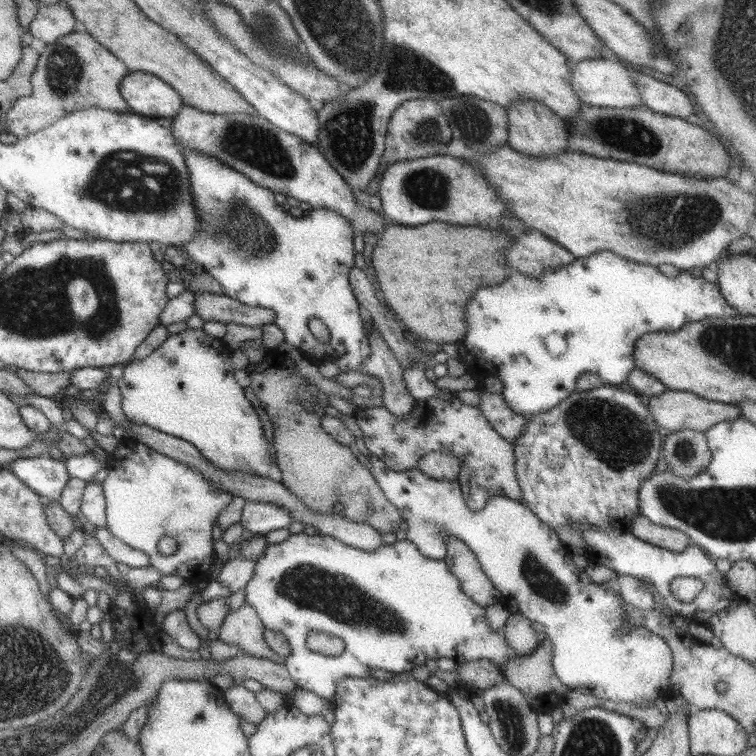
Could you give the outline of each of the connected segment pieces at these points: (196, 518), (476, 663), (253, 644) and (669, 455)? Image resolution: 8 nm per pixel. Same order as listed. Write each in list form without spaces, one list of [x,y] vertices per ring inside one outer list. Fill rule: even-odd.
[[[121,442],[117,443],[114,453],[107,460],[107,477],[101,482],[101,490],[105,499],[105,526],[111,534],[132,549],[139,549],[149,557],[149,565],[161,574],[179,576],[190,585],[209,581],[209,566],[216,558],[212,548],[211,528],[219,511],[229,505],[233,499],[231,492],[221,490],[219,486],[195,474],[193,468],[179,464],[171,458],[165,458],[141,442],[135,443],[136,451],[127,448]],[[167,535],[177,543],[177,549],[169,555],[161,555],[157,551],[157,542],[161,536]]]
[[[477,659],[456,666],[459,679],[467,686],[487,689],[503,679],[502,670],[494,662]]]
[[[244,602],[237,610],[231,610],[225,616],[217,629],[217,639],[227,645],[234,644],[237,650],[242,650],[242,654],[283,664],[284,659],[267,647],[264,641],[265,629],[256,611]]]
[[[685,429],[669,432],[662,446],[661,454],[667,463],[667,471],[676,478],[694,478],[711,461],[704,431]]]

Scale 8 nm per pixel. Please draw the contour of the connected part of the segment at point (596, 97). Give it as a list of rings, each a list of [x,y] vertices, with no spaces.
[[[597,58],[583,59],[576,63],[570,63],[570,65],[569,84],[582,103],[610,109],[626,109],[641,105],[641,96],[639,96],[637,86],[635,86],[634,72],[623,63]]]

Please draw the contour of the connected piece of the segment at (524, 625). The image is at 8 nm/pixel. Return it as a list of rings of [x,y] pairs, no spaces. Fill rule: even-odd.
[[[511,613],[501,631],[510,653],[514,656],[527,656],[539,644],[531,621],[518,613]]]

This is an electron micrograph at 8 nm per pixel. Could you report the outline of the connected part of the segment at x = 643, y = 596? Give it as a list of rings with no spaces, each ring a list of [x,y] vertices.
[[[618,575],[615,587],[621,599],[630,606],[640,610],[659,612],[663,616],[668,615],[657,610],[658,607],[653,602],[653,592],[645,581],[629,575]]]

